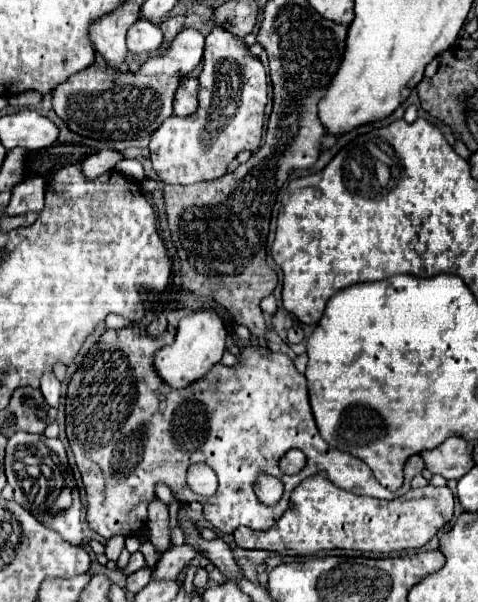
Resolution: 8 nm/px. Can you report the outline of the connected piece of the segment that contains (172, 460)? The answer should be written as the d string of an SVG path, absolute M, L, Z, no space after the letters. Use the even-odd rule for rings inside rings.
M135 324L131 328L121 330L105 330L101 338L91 346L91 350L85 354L83 364L79 370L71 376L67 386L67 404L65 404L65 426L67 426L67 440L71 444L71 450L83 484L87 492L87 524L91 530L95 530L105 540L113 536L139 536L139 532L147 524L147 504L155 498L155 484L165 482L179 500L193 502L199 500L203 504L203 516L221 532L235 530L237 526L247 526L253 530L267 530L271 528L279 516L289 506L289 494L291 490L305 480L307 476L327 472L327 477L337 484L339 475L339 488L349 490L353 494L373 496L373 498L399 498L405 492L411 490L411 478L425 468L423 458L419 454L411 456L405 464L405 484L397 492L389 492L383 488L375 476L371 474L369 466L355 456L331 448L321 436L315 426L309 396L307 396L307 380L303 374L297 372L297 368L291 359L280 352L273 352L267 348L255 348L251 344L245 344L241 348L241 358L233 367L223 364L213 366L213 370L207 374L207 378L199 380L197 384L191 384L183 390L173 390L167 384L163 384L157 378L157 372L153 368L153 356L155 350L169 344L173 340L171 332L165 332L163 336L157 336L151 340L151 336L143 336L143 326ZM297 448L307 456L307 466L299 472L299 476L285 476L279 470L281 456ZM195 462L203 462L213 468L219 480L219 488L215 496L203 498L187 486L185 474L187 468ZM91 468L101 468L105 476L105 488L91 488ZM259 474L277 476L285 484L285 494L275 506L265 506L253 490L253 484Z

